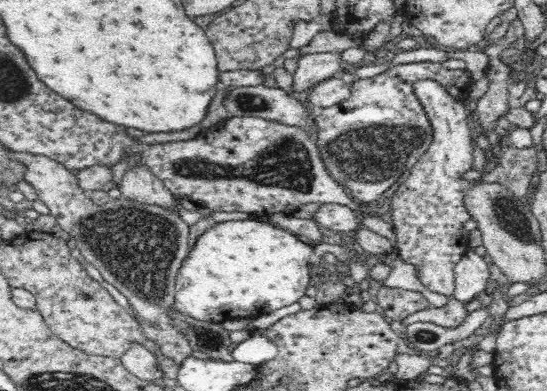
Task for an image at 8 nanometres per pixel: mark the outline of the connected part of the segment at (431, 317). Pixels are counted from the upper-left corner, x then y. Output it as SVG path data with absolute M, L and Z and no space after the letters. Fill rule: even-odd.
M450 295L448 303L443 307L436 309L430 306L420 309L416 313L408 315L401 323L406 327L412 323L434 323L445 329L456 329L464 323L468 314L465 304Z

